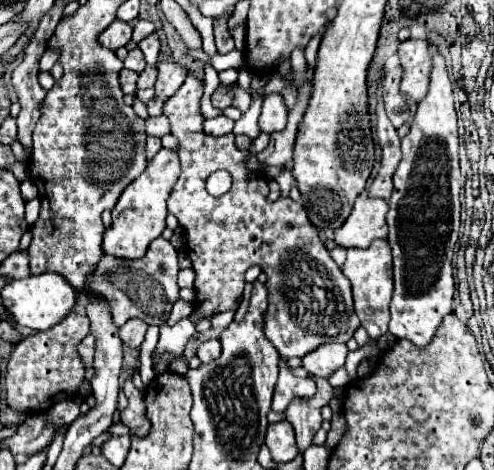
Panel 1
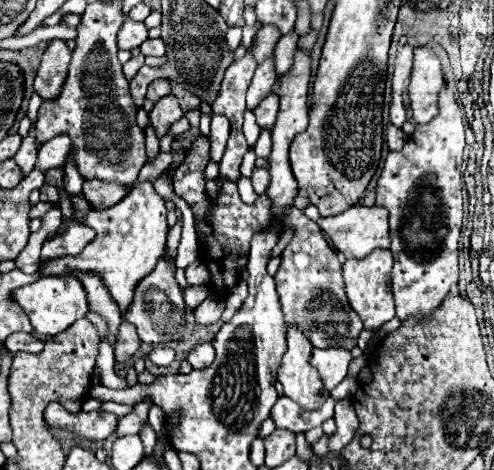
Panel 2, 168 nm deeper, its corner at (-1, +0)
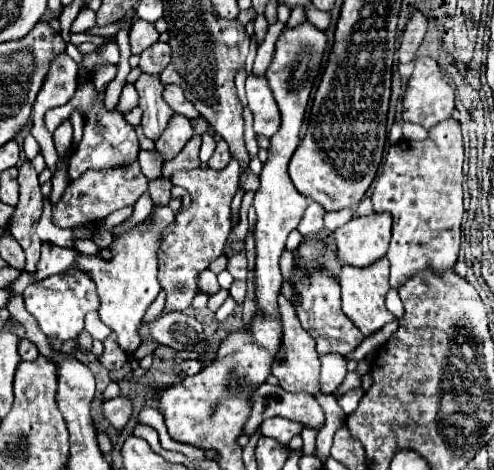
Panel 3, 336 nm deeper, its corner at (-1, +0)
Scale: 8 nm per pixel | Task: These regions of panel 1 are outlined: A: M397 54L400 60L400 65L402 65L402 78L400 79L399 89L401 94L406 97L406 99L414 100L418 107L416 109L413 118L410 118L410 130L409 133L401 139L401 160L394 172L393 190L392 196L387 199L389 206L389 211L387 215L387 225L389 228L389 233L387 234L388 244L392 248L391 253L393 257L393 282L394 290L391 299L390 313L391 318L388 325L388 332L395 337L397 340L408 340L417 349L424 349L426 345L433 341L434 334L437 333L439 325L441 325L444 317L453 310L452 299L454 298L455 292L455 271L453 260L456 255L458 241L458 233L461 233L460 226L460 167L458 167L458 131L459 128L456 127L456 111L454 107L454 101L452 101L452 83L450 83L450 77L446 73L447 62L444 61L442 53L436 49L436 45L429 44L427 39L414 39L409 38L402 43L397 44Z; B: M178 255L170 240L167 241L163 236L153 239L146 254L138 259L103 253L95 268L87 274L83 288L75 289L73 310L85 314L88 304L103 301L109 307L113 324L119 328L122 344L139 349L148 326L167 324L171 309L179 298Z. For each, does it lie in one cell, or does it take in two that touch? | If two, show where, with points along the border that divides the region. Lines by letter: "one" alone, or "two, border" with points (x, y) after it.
A: two, border (429, 44), (427, 47), (430, 58), (429, 78), (425, 94), (417, 104)
B: two, border (148, 325), (140, 318), (134, 317), (128, 319), (119, 328)

